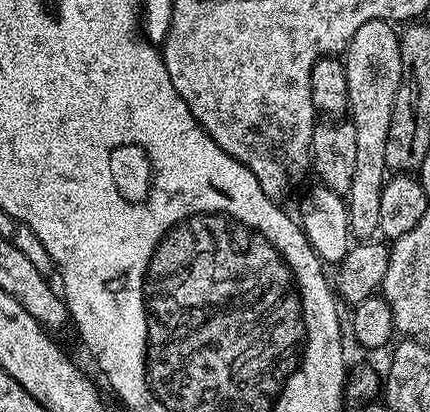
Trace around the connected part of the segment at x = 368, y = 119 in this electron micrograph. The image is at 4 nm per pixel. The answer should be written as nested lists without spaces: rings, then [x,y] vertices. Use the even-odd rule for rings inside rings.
[[[376,18],[367,24],[363,24],[363,28],[359,28],[359,32],[355,32],[355,36],[343,51],[347,88],[349,89],[349,110],[355,128],[356,145],[355,176],[351,180],[351,188],[347,195],[349,229],[356,237],[358,234],[358,239],[361,240],[372,239],[379,231],[379,196],[383,196],[383,188],[387,177],[385,164],[387,128],[391,128],[391,108],[395,108],[395,96],[399,92],[399,84],[401,83],[400,43],[398,31],[386,19]]]

